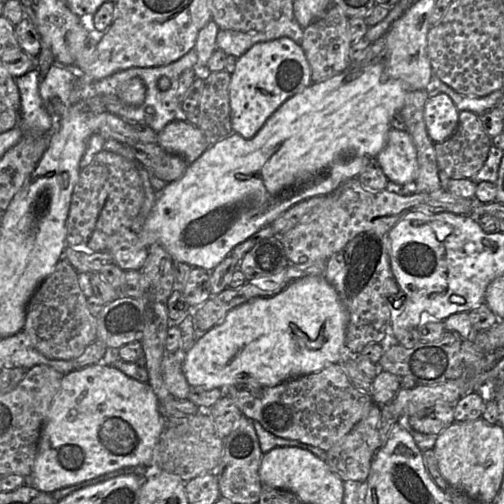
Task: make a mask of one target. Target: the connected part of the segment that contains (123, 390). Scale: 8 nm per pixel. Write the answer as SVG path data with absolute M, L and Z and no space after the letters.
M103 363L75 369L64 375L42 428L31 474L33 488L52 493L121 469L149 466L165 425L166 419L149 383L133 379L113 365Z

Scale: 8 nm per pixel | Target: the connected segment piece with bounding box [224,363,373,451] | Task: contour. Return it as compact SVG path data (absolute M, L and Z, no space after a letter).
M339 363L266 387L261 397L240 387L229 387L224 396L234 400L244 416L259 422L273 435L297 440L324 451L329 450L365 418L373 404L369 394L360 392L352 385Z

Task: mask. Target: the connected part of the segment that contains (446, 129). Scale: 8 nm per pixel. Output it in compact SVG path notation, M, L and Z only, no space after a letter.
M430 94L424 109L424 120L428 135L434 143L443 142L452 136L458 126L459 113L448 95Z

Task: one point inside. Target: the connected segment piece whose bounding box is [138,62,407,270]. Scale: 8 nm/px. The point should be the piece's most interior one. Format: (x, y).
(324, 135)

